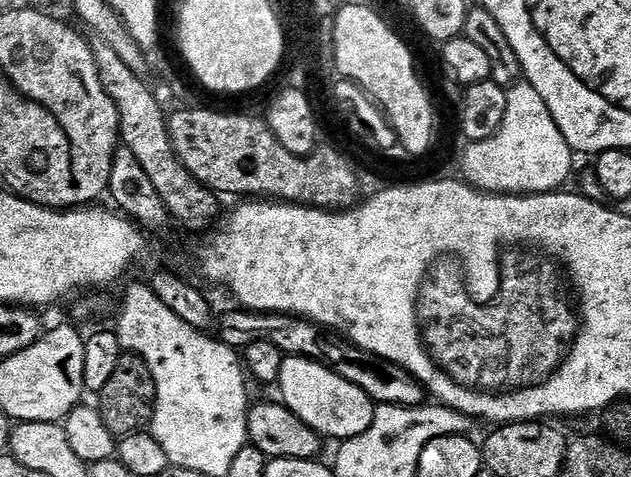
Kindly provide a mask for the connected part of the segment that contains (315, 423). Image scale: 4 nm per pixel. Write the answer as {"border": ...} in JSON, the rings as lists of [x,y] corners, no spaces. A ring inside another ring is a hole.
{"border":[[[285,357],[280,366],[278,389],[283,405],[293,410],[310,429],[325,439],[357,438],[362,432],[366,432],[366,428],[370,428],[376,411],[372,399],[366,396],[366,392],[362,392],[362,388],[342,380],[342,376],[327,370],[322,363],[311,362],[308,358]]]}

